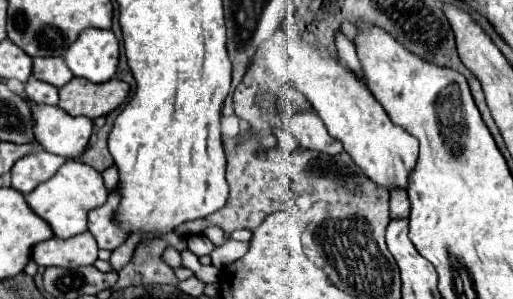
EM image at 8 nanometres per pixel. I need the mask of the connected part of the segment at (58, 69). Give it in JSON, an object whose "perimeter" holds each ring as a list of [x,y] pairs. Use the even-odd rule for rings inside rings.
{"perimeter":[[[34,58],[32,76],[42,82],[48,82],[56,88],[62,88],[64,84],[68,84],[74,78],[70,74],[64,58]]]}

